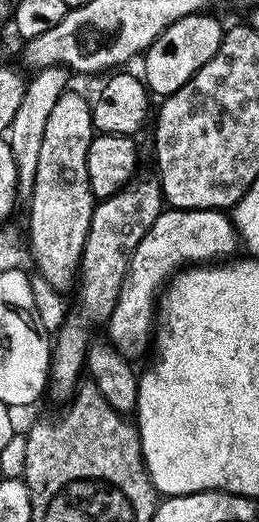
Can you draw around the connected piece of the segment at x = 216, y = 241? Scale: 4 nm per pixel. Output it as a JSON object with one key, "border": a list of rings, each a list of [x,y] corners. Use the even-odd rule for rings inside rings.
{"border":[[[163,209],[162,215],[148,228],[144,240],[136,244],[136,252],[132,252],[132,260],[128,264],[128,272],[124,276],[124,284],[120,288],[120,300],[116,300],[116,308],[112,308],[112,316],[104,323],[105,337],[120,356],[131,360],[142,358],[152,346],[152,335],[156,329],[156,303],[160,291],[166,283],[183,268],[195,264],[210,264],[215,260],[226,260],[231,257],[234,249],[239,249],[240,239],[229,213],[221,210],[176,210]]]}

